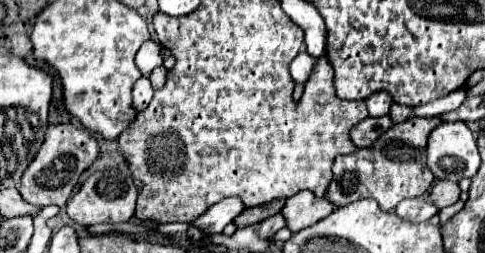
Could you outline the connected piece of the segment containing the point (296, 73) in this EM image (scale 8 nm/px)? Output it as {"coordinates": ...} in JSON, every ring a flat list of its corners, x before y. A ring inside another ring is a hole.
{"coordinates":[[299,52,297,58,291,62,291,78,299,84,305,84,309,80,309,76,313,74,315,70,315,64,317,64,319,58,307,54,307,52]]}

